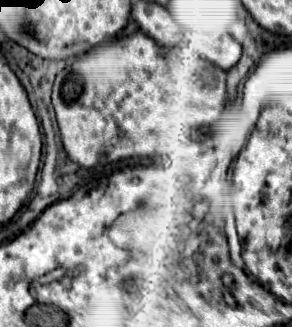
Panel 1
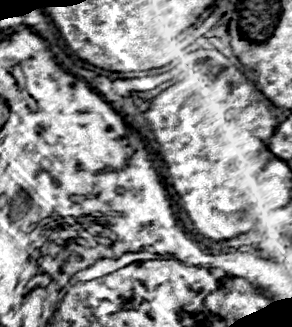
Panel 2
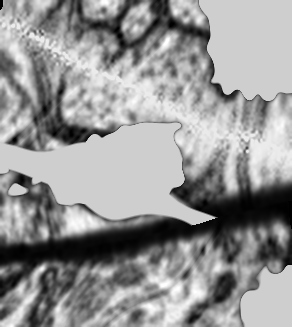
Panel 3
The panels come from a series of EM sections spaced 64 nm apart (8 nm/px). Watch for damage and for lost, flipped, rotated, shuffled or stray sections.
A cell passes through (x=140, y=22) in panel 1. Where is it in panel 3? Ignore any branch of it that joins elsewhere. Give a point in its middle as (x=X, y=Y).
(x=137, y=18)

